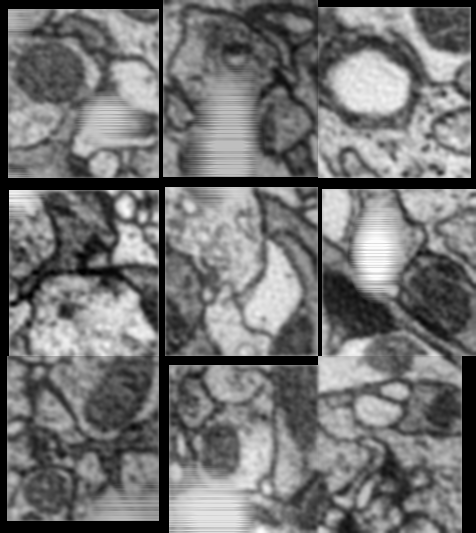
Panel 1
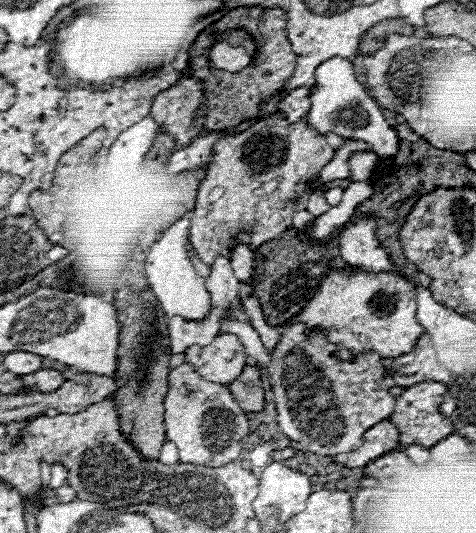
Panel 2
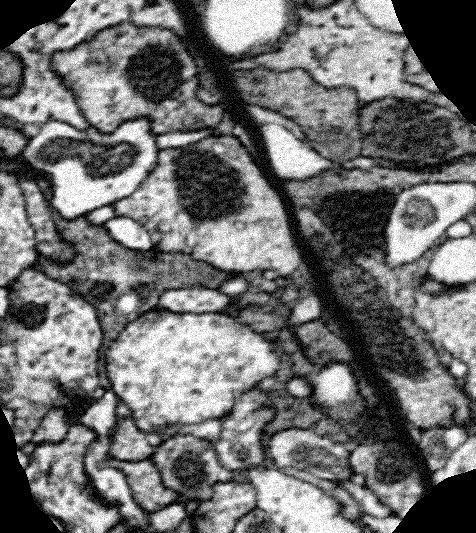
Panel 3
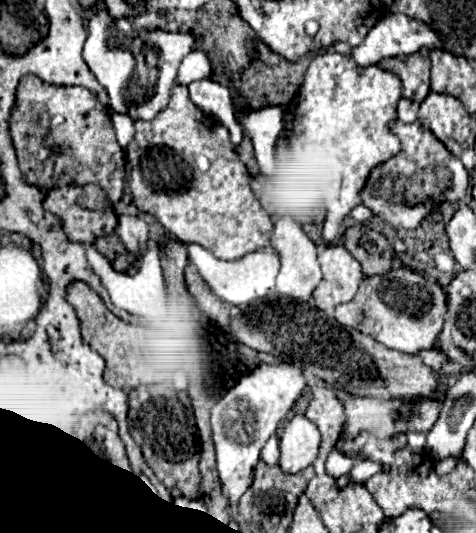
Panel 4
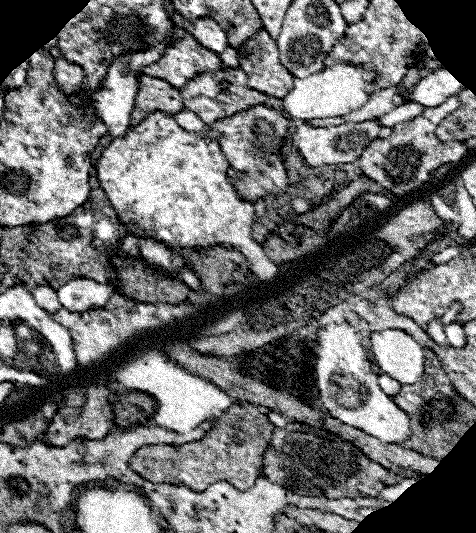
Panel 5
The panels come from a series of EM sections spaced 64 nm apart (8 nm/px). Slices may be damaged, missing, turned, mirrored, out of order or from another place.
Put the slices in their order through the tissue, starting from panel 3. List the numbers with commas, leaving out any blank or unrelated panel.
3, 5, 4, 1, 2

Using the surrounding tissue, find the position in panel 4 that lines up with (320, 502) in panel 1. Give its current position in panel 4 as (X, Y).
(407, 430)

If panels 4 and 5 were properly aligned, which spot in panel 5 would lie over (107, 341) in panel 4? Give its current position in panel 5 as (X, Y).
(211, 463)

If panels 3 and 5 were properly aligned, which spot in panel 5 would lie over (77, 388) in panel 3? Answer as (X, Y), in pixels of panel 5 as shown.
(80, 129)

